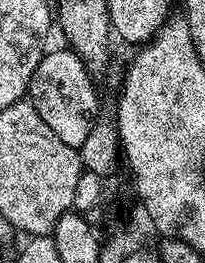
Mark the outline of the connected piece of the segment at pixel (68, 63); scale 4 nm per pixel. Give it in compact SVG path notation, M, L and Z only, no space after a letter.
M70 48L64 50L49 49L44 58L34 68L34 76L28 85L27 97L32 107L46 120L50 132L62 140L62 144L81 147L86 136L90 135L93 123L98 118L96 113L96 86L93 75L82 64L82 60Z

